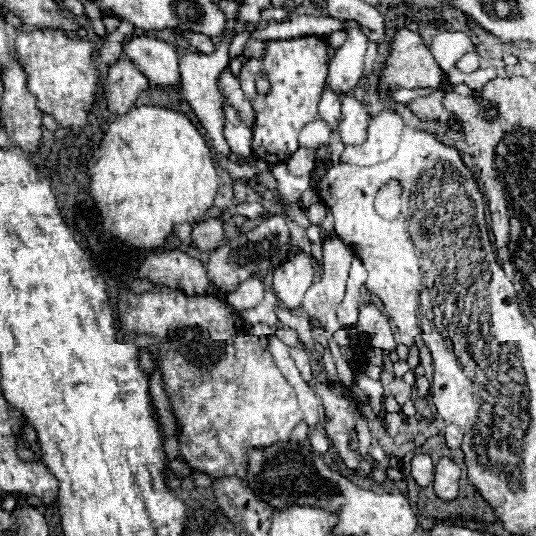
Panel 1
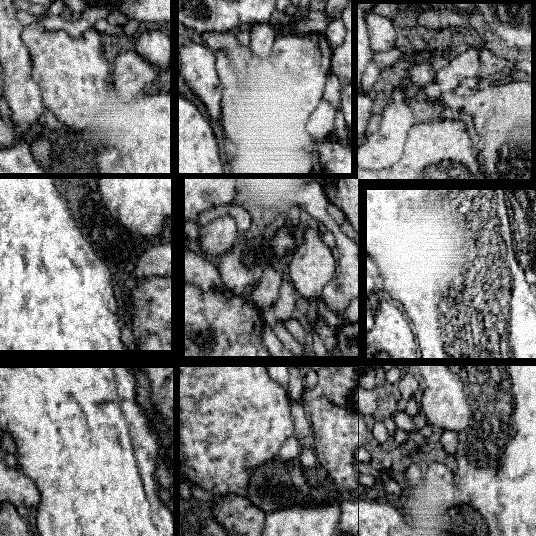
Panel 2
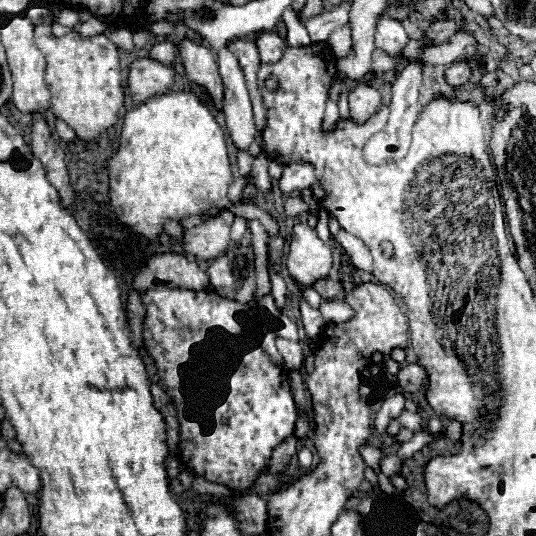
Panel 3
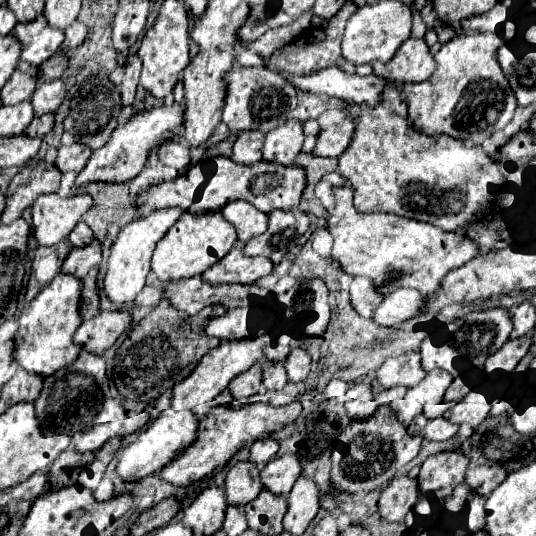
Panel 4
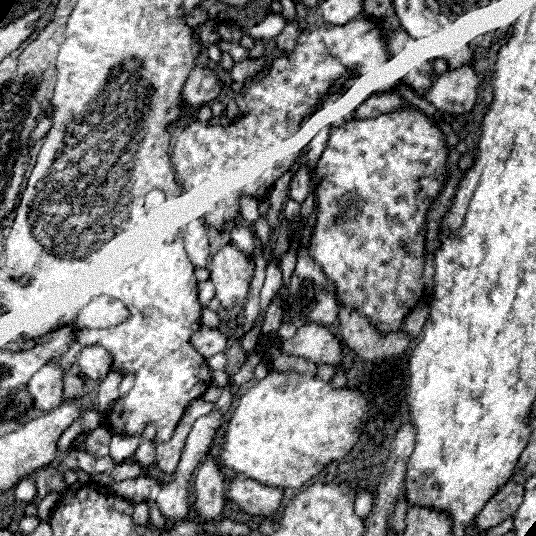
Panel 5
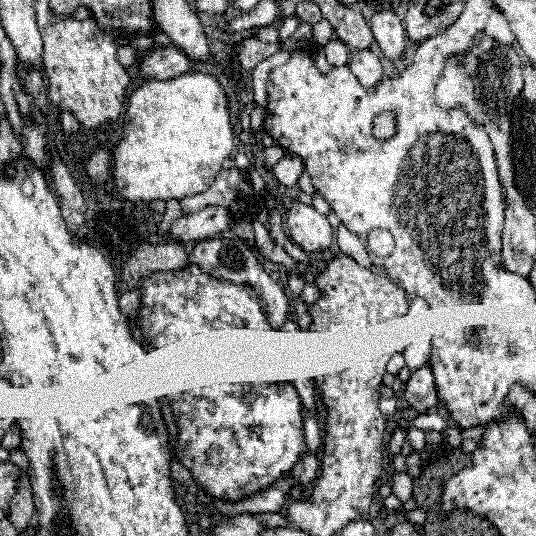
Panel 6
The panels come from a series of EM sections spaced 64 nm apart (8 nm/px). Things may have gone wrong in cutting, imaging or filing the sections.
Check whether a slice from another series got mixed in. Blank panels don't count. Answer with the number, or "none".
4

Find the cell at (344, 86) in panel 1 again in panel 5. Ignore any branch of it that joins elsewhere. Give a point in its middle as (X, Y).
(33, 446)

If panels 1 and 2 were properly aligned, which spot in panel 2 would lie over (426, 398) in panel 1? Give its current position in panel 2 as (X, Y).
(416, 406)

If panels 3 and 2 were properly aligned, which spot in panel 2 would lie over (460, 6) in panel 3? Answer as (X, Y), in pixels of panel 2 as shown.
(454, 10)

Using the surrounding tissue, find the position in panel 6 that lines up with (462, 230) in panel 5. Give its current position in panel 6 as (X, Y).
(144, 433)

